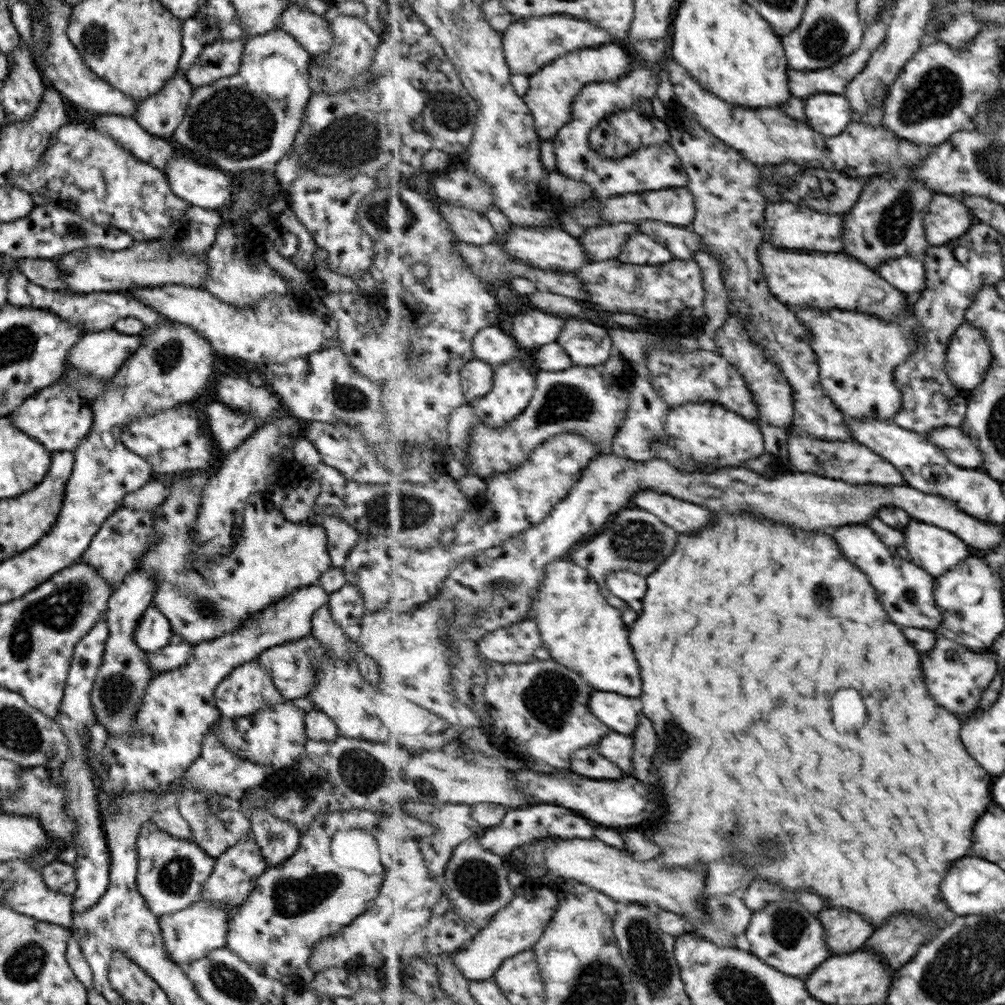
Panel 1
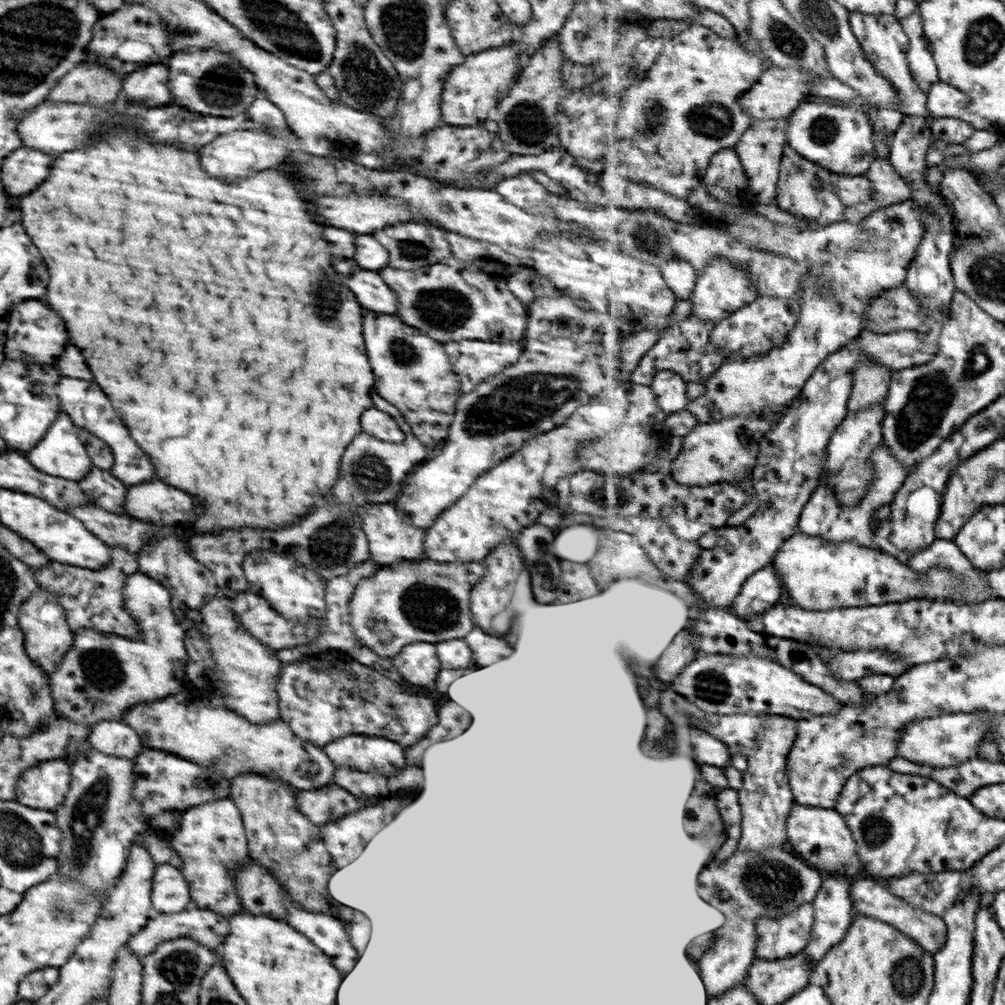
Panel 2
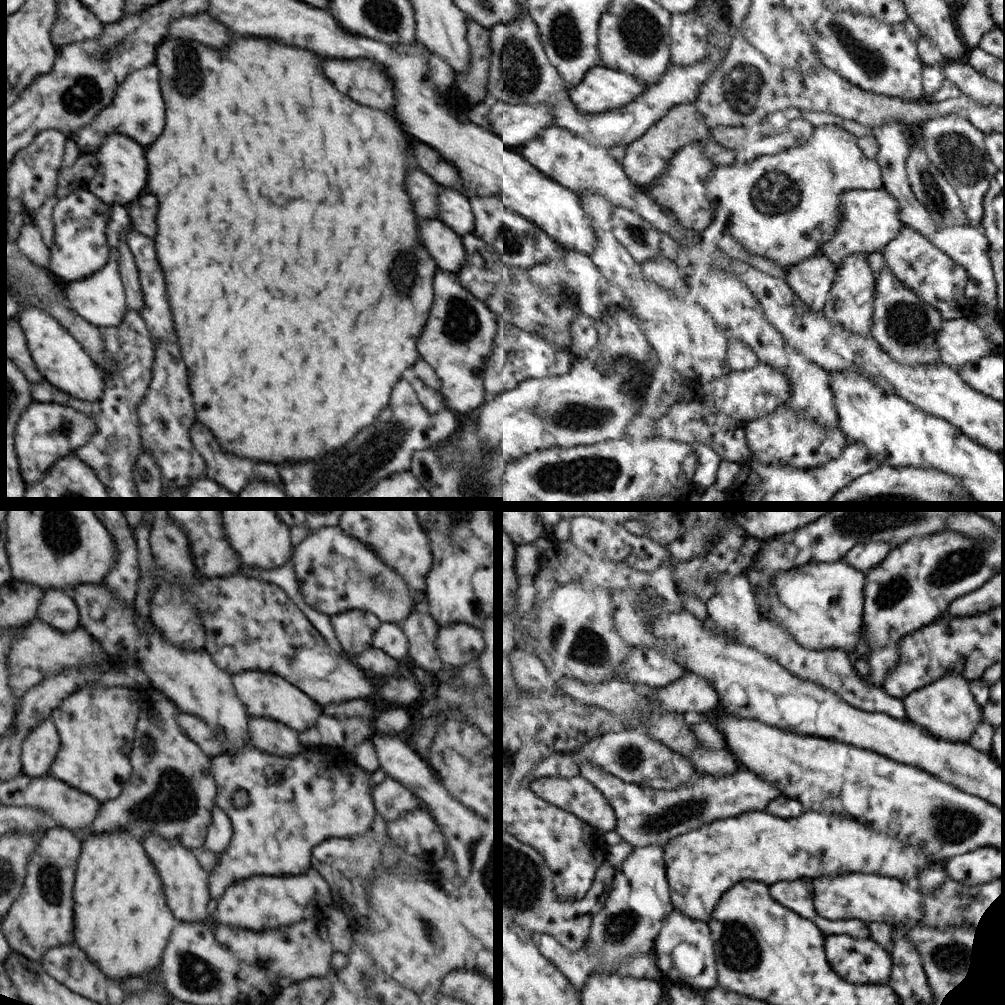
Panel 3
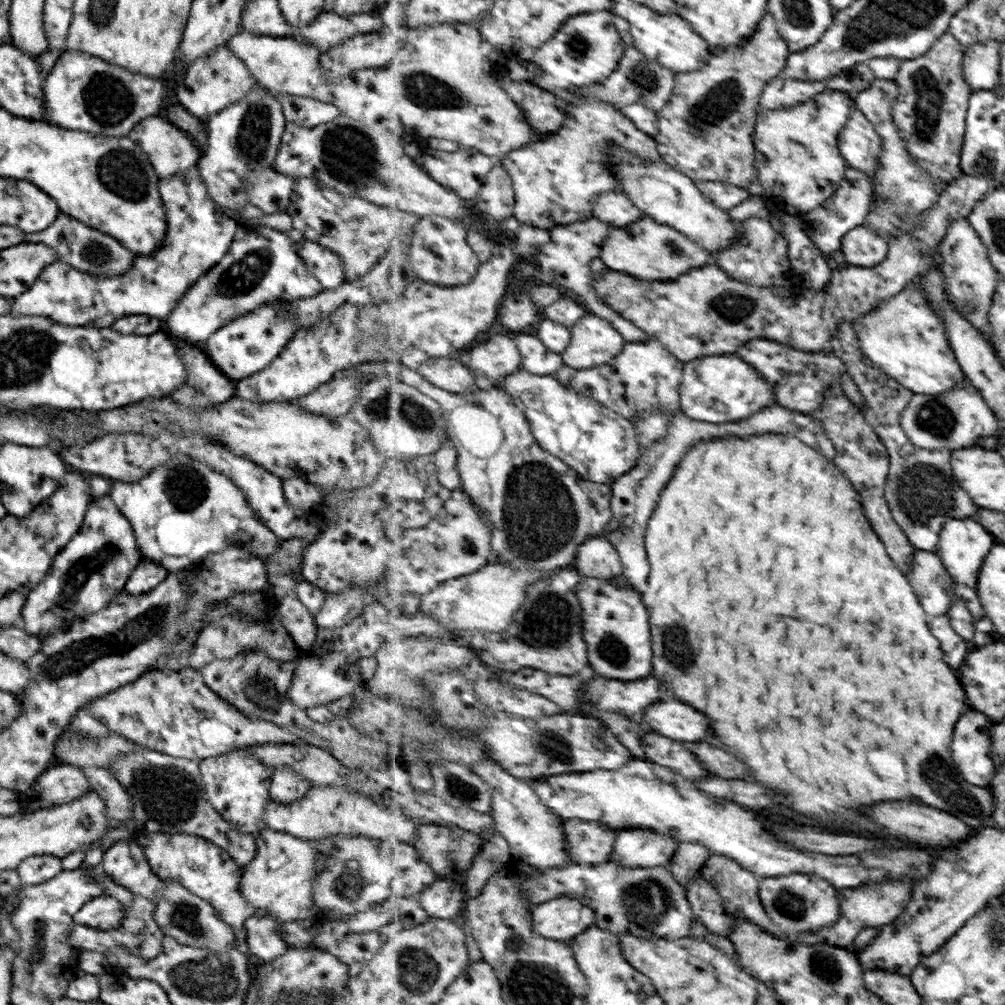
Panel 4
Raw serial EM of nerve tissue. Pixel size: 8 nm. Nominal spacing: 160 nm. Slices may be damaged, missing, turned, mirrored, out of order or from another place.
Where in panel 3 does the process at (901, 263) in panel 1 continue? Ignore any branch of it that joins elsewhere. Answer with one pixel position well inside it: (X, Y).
(56, 607)

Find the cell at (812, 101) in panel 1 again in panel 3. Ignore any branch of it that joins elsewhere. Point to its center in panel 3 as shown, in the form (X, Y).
(37, 751)

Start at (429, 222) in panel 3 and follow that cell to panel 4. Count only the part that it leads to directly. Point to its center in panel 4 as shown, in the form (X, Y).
(674, 720)

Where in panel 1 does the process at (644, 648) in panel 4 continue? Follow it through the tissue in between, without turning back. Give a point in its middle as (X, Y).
(584, 631)

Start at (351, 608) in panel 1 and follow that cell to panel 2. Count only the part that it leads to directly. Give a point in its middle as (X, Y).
(669, 388)

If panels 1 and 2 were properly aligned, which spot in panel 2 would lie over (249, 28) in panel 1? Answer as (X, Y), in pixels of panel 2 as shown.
(756, 977)

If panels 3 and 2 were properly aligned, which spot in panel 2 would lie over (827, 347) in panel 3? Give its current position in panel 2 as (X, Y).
(756, 245)

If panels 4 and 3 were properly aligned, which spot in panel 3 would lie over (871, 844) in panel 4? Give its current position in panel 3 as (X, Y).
(282, 49)

